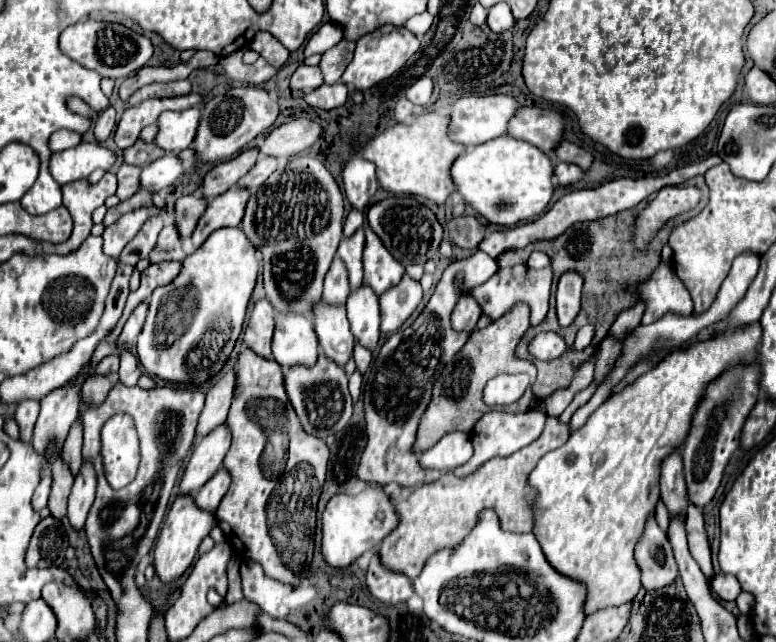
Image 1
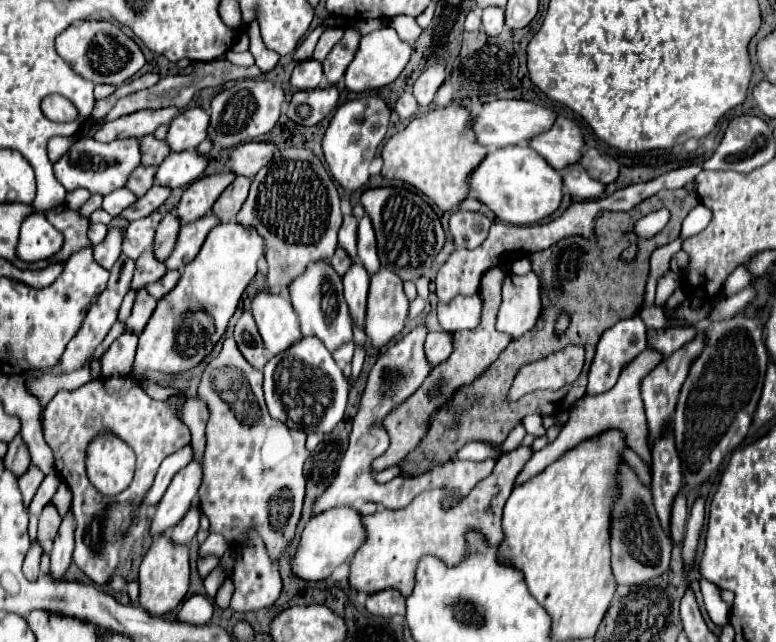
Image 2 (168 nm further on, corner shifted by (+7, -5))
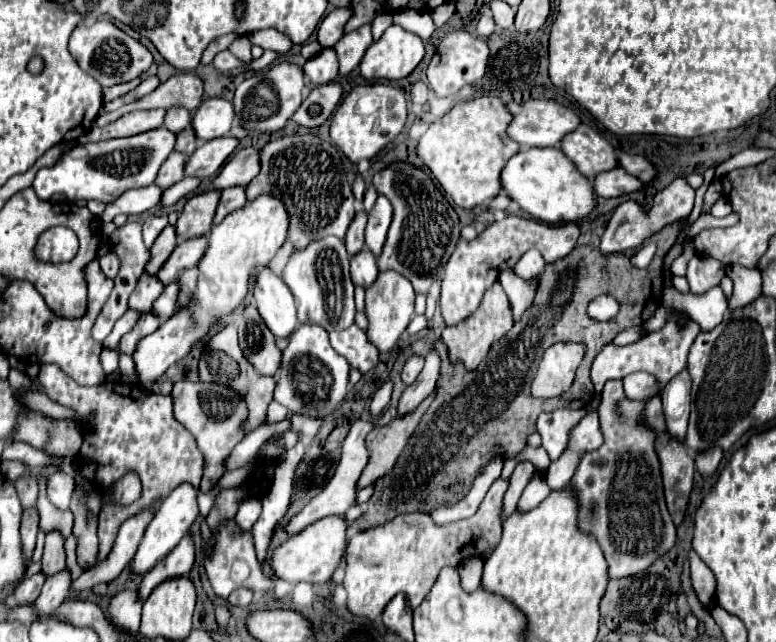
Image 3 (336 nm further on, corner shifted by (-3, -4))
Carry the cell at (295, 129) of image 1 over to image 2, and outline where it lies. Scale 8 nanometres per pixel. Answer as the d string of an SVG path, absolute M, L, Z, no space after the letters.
M251 141L251 143L237 145L235 149L231 149L227 171L233 175L253 177L261 167L265 167L273 159L273 151L275 145L265 141Z

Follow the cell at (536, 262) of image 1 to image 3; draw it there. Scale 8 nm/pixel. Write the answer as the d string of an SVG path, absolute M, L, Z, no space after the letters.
M529 250L521 256L521 260L515 264L515 274L519 274L521 278L535 278L543 272L543 266L545 266L545 260L543 256L537 252L537 250Z

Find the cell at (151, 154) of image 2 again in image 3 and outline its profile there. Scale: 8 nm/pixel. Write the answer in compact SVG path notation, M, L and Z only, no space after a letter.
M187 126L185 130L181 130L177 134L177 140L175 140L175 150L185 154L185 156L191 156L197 148L197 138L195 138L195 132L191 130L191 126Z

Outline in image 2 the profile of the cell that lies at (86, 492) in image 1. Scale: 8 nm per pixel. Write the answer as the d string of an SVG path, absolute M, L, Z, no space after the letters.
M69 511L67 517L61 521L53 551L51 551L51 567L49 567L49 575L53 579L63 579L65 571L71 563L71 553L73 553L73 533L75 533L75 517Z

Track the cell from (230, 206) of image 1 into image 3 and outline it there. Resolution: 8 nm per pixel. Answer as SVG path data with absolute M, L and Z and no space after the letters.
M207 236L179 240L177 242L177 248L169 256L169 260L157 272L159 274L159 280L165 282L165 284L177 282L187 268L193 268L193 266L199 264L199 260L203 258L205 250L207 250Z

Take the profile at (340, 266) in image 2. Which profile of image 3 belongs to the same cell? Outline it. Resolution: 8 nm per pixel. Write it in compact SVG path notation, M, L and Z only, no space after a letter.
M361 210L361 212L357 212L355 220L351 222L347 238L345 238L345 246L347 246L349 256L355 256L357 252L361 252L365 248L365 238L363 238L365 224L367 224L367 212Z

